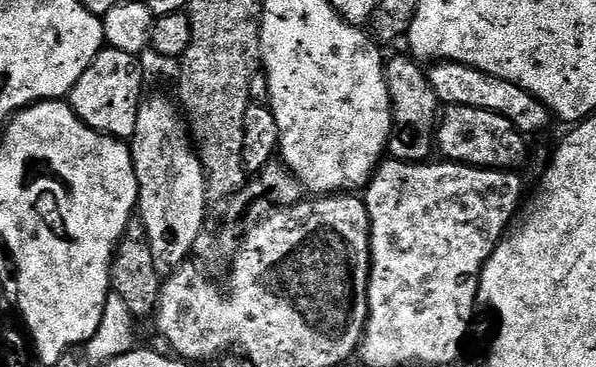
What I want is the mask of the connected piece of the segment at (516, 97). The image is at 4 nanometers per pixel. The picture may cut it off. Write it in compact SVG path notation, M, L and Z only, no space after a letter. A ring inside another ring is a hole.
M438 60L436 63L428 66L427 72L429 74L429 82L435 91L437 97L446 105L462 105L463 107L475 107L483 111L491 111L503 115L507 119L511 119L511 123L519 130L519 132L532 135L532 133L541 133L548 127L551 122L551 114L548 104L540 101L533 93L528 93L523 87L519 87L515 83L511 83L507 79L499 79L495 75L487 75L483 71L479 71L470 65L464 65L458 61L442 61Z

